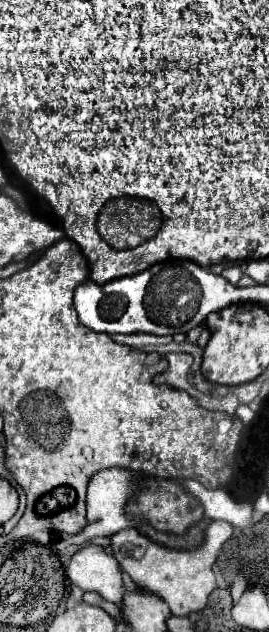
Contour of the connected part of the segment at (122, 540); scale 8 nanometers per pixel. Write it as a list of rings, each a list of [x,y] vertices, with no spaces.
[[[222,522],[222,532],[206,532],[206,542],[192,550],[172,550],[168,546],[160,546],[152,542],[144,534],[116,534],[112,536],[114,558],[122,566],[124,572],[134,580],[136,586],[146,588],[162,596],[174,616],[188,616],[192,610],[202,610],[208,604],[210,592],[216,588],[216,574],[212,564],[226,540],[232,538],[234,528],[228,522]]]

